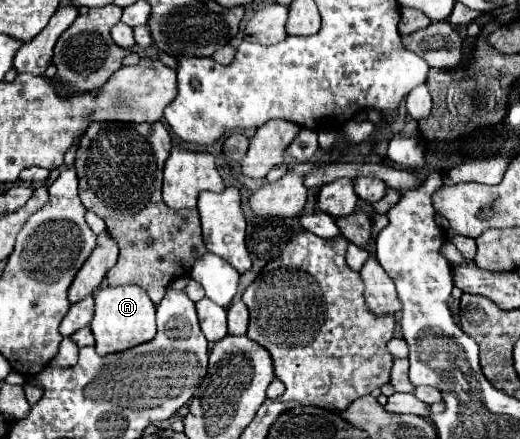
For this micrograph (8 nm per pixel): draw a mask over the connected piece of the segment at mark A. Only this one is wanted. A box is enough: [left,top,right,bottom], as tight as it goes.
[91,285,155,355]

